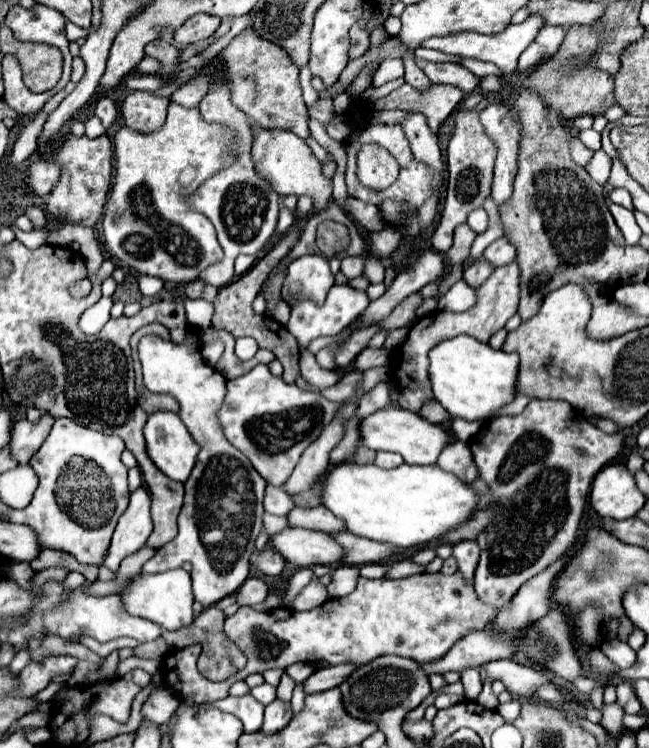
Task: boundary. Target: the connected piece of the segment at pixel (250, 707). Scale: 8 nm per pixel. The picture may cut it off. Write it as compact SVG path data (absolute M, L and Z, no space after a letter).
M245 694L245 696L239 696L239 698L229 696L229 698L223 698L215 704L211 702L211 704L201 704L201 706L213 706L213 708L219 708L223 712L237 716L243 722L245 732L257 732L263 726L265 706L261 702L257 702L251 694Z

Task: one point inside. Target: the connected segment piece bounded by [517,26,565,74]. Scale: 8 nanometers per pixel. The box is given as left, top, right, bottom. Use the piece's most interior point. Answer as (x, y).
(549, 39)

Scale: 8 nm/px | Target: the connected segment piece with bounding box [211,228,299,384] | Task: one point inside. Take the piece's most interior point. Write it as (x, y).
(233, 312)

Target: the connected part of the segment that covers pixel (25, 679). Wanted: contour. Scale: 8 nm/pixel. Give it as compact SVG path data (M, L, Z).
M49 656L39 664L31 662L29 666L25 666L21 670L21 674L19 674L19 690L15 690L13 694L17 694L17 696L35 696L55 676L73 672L77 662L79 660L73 658L73 656Z

